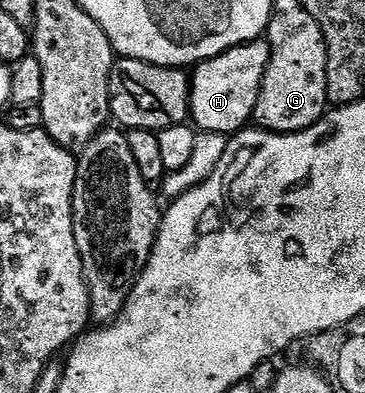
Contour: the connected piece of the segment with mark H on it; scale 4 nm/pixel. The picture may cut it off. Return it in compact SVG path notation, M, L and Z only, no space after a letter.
M265 41L230 47L211 59L197 64L190 84L190 119L199 132L211 131L230 137L253 120L260 85L270 60L270 44Z

